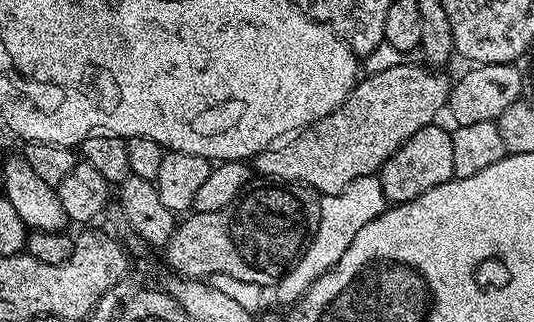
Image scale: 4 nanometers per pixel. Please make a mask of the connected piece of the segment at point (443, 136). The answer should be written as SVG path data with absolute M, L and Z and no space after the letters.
M439 126L417 129L417 133L413 133L413 137L409 137L409 141L405 141L405 145L401 145L401 149L397 149L397 153L393 153L393 157L389 157L389 161L385 161L378 171L388 204L408 203L421 197L421 193L429 193L429 189L437 189L437 185L455 178L451 131Z

